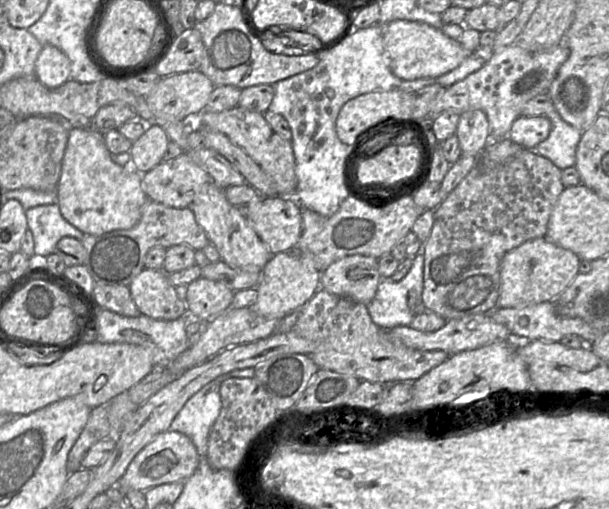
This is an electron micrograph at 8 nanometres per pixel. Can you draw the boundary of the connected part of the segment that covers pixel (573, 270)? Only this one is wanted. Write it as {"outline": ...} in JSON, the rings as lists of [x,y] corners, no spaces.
{"outline":[[[545,237],[528,240],[507,252],[500,264],[500,295],[498,308],[522,308],[553,301],[579,273],[580,258]]]}

